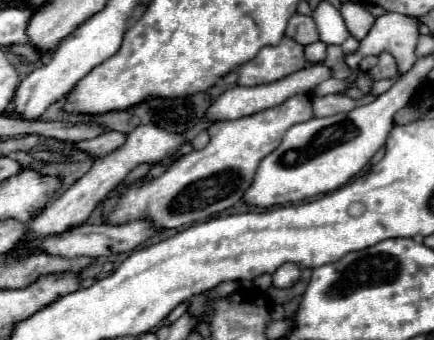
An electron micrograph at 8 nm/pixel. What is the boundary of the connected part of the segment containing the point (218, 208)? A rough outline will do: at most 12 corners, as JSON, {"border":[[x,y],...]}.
{"border":[[311,98],[209,128],[131,184],[109,226],[189,226],[237,204]]}

